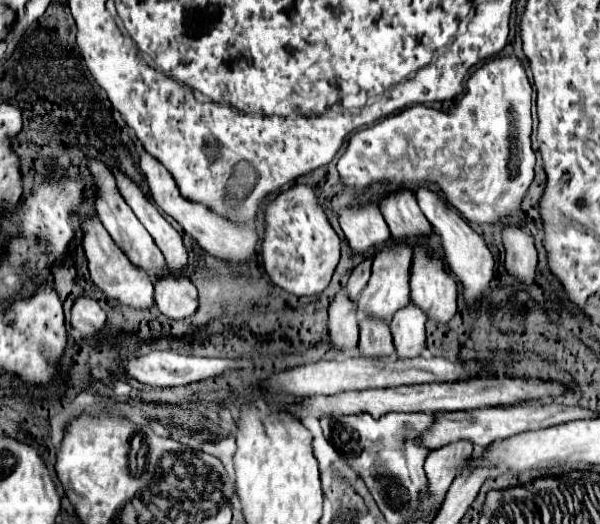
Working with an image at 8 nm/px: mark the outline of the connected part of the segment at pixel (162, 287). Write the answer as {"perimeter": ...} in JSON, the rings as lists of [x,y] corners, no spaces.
{"perimeter":[[[165,272],[155,282],[155,304],[171,320],[187,320],[199,308],[197,288],[187,276],[175,276]]]}

